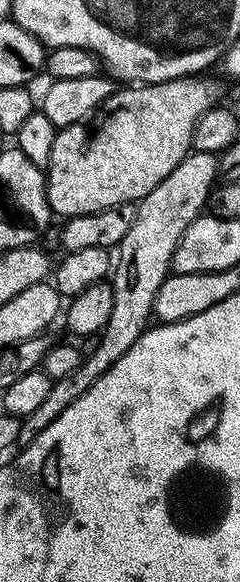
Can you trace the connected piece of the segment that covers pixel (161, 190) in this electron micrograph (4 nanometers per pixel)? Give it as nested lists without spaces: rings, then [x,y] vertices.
[[[202,151],[191,152],[137,204],[132,225],[128,233],[124,233],[124,241],[116,248],[116,266],[112,271],[114,289],[112,314],[108,317],[108,325],[104,325],[104,329],[96,339],[98,344],[91,349],[90,355],[88,351],[79,368],[68,374],[68,377],[53,380],[48,397],[45,397],[30,415],[22,419],[20,437],[17,441],[19,448],[32,445],[32,441],[36,441],[36,437],[40,437],[40,433],[44,433],[44,429],[48,429],[48,425],[52,425],[52,421],[56,421],[56,417],[60,417],[60,413],[64,413],[64,409],[72,405],[72,401],[80,401],[80,397],[84,397],[84,393],[88,393],[88,389],[92,389],[92,385],[96,385],[96,381],[100,381],[100,377],[104,377],[104,373],[108,373],[108,369],[112,369],[112,365],[116,365],[116,361],[120,361],[120,357],[124,357],[124,353],[128,353],[128,349],[132,349],[132,345],[136,345],[139,337],[148,330],[148,324],[154,313],[156,293],[160,293],[160,285],[164,285],[166,276],[171,274],[174,254],[188,225],[192,225],[192,221],[207,210],[209,195],[217,182],[218,174],[219,160],[215,154]]]

